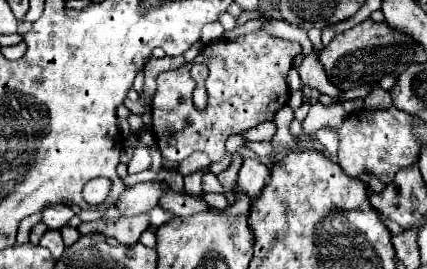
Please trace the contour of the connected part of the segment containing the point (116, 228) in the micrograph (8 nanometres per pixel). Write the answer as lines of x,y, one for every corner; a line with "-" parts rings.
136,216
136,218
102,218
98,222
84,222
80,224
82,234
92,234
92,232
102,232
106,236
116,238
120,244
136,244
140,240
140,234
148,230
150,226
150,216

